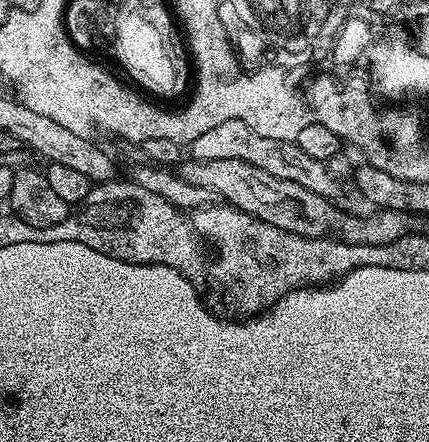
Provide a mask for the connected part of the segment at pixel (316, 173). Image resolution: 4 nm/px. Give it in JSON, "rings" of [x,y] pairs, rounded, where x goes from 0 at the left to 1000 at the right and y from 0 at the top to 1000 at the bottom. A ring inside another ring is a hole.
{"rings":[[[517,274],[517,283],[478,285],[476,299],[448,314],[443,339],[445,357],[471,364],[573,364],[573,373],[601,373],[601,382],[620,382],[620,391],[639,391],[639,400],[657,400],[657,410],[685,410],[685,419],[704,419],[755,450],[781,452],[793,432],[758,362],[704,346],[685,319],[611,310],[611,301],[592,301],[573,274]]]}

